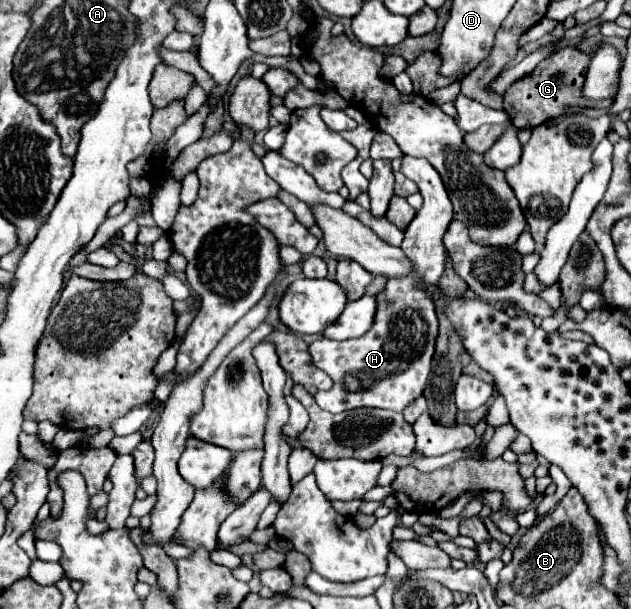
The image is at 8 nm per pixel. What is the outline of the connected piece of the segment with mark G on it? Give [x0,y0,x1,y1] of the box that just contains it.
[504,46,612,128]

